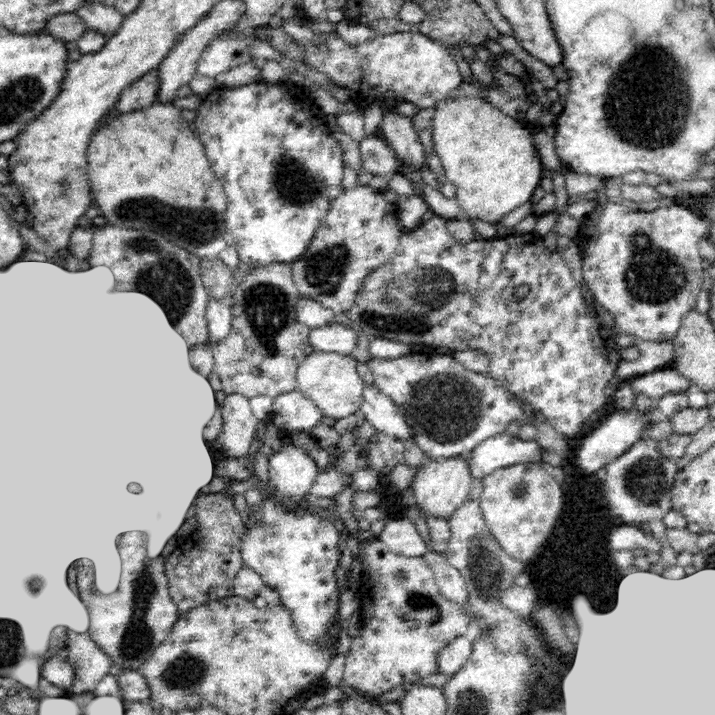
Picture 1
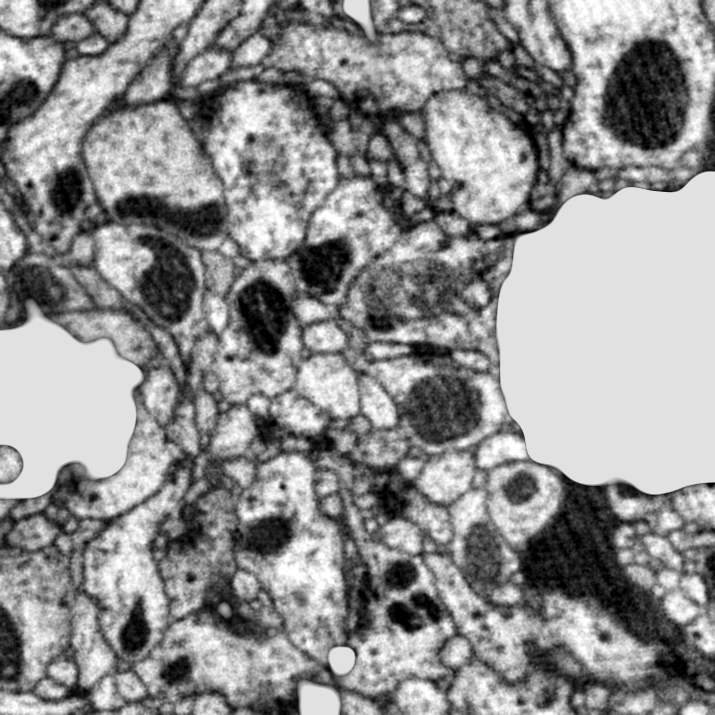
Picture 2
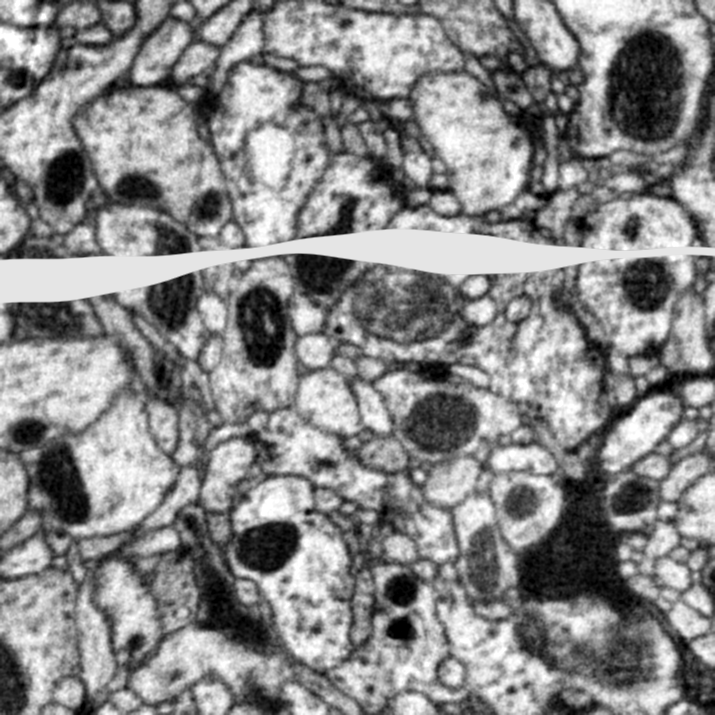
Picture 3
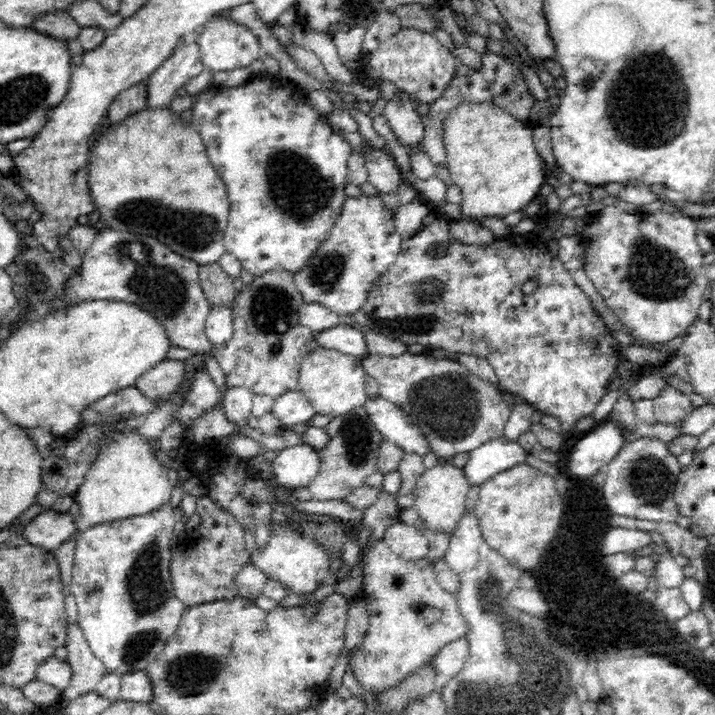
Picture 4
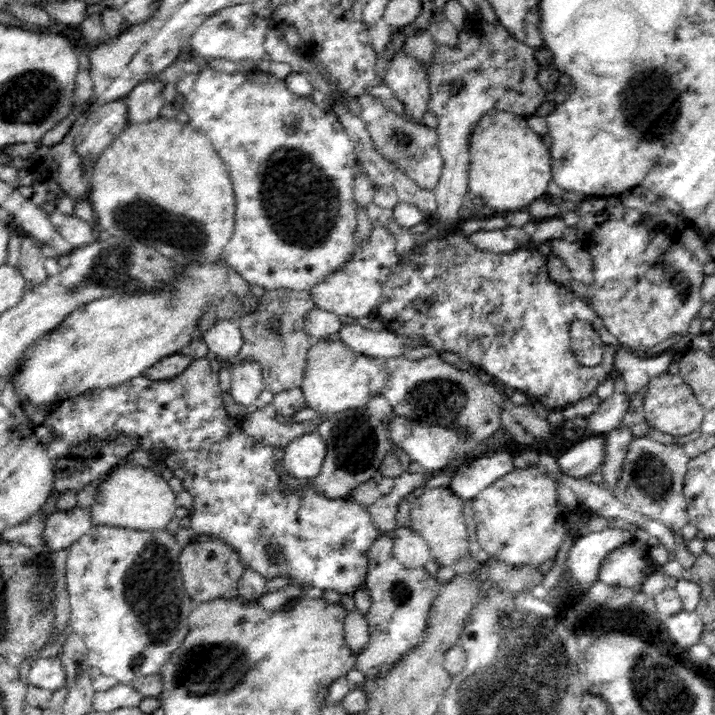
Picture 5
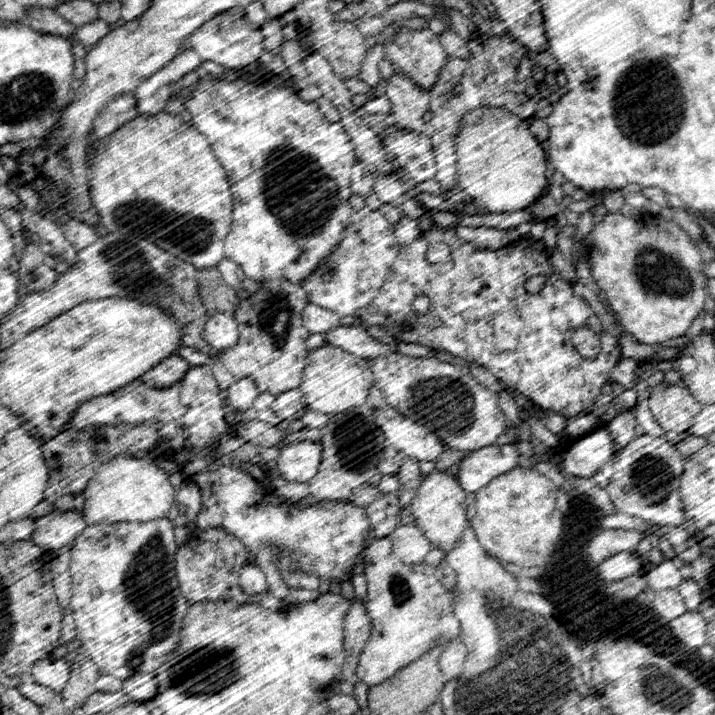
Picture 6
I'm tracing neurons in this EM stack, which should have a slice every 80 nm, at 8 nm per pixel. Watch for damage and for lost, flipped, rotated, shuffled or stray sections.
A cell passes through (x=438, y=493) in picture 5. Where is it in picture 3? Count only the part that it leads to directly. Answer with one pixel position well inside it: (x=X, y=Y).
(x=450, y=481)

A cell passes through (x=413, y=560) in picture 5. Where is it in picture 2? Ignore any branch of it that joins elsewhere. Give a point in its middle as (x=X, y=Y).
(x=400, y=534)

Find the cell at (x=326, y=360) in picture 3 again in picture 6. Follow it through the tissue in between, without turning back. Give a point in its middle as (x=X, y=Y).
(x=356, y=341)

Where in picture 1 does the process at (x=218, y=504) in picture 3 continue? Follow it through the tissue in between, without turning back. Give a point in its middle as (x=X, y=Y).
(x=241, y=429)

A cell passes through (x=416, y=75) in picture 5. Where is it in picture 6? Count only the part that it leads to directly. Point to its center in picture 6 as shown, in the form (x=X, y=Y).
(x=411, y=105)

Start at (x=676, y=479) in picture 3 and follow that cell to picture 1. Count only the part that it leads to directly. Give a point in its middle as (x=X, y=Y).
(x=703, y=441)

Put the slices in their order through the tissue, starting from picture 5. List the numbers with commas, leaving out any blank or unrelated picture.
5, 6, 4, 1, 2, 3

